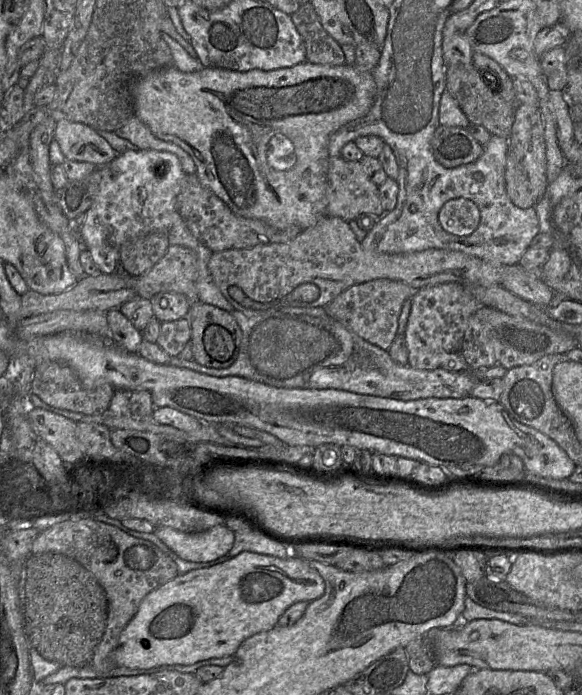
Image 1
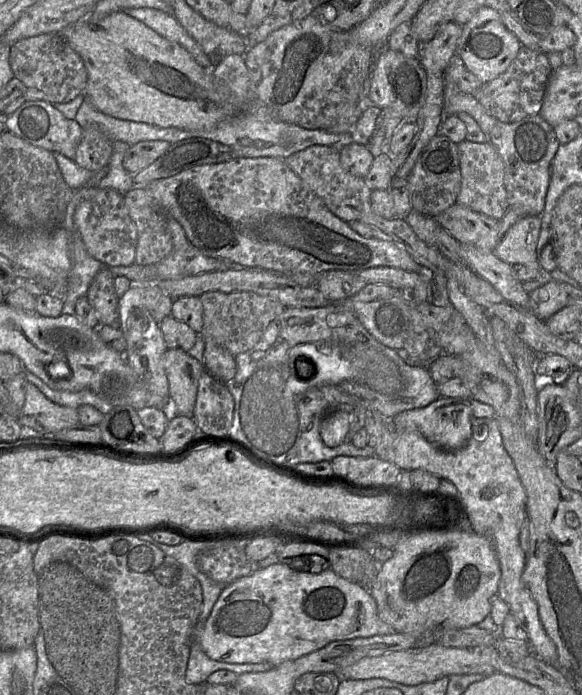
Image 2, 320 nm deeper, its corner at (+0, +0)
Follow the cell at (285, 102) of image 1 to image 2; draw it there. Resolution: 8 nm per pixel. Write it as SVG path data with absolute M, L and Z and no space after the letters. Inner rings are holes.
M123 11L113 12L98 22L80 20L61 33L84 62L87 85L83 94L104 114L164 128L209 130L224 121L254 113L235 107L228 87L223 82L217 82L212 69L199 65L184 47L164 38Z

